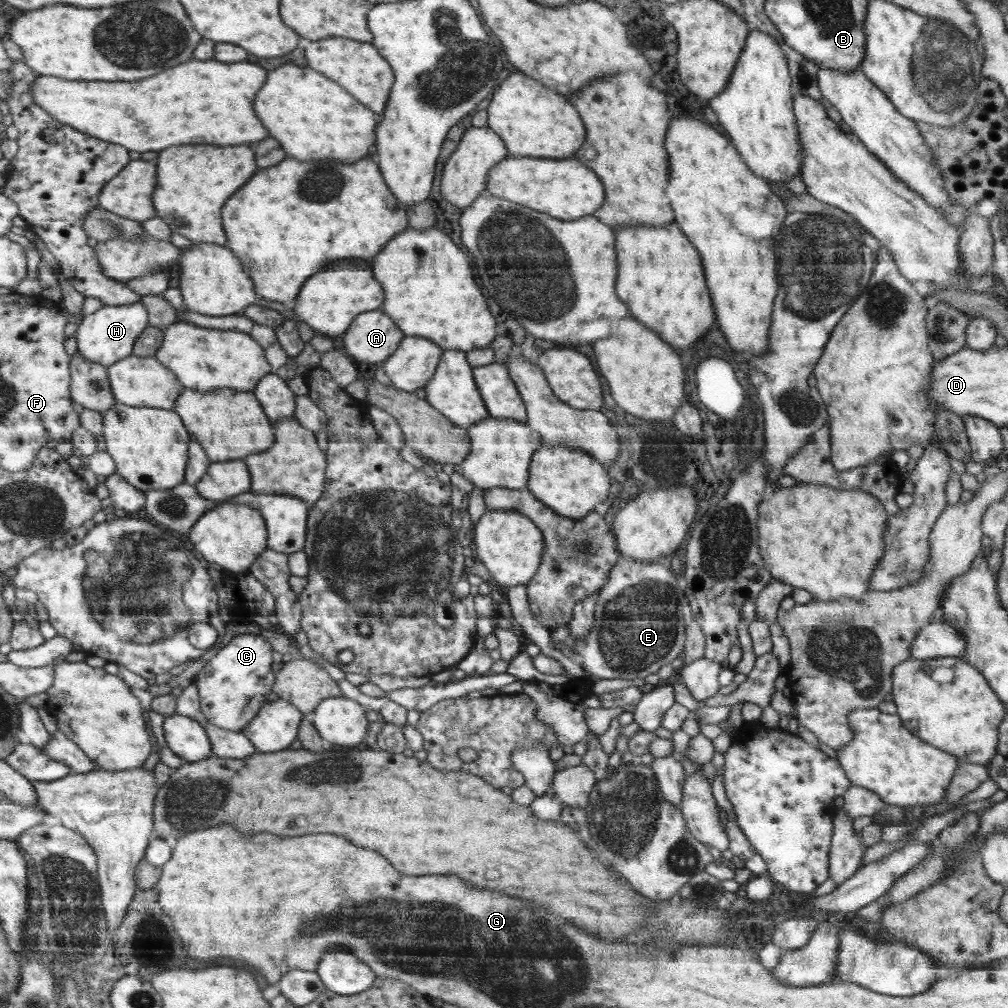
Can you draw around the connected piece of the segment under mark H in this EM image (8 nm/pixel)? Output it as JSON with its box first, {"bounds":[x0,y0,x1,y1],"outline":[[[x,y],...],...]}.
{"bounds":[74,302,150,367],"outline":[[[143,302],[130,305],[106,305],[92,315],[88,315],[74,328],[77,337],[78,353],[107,367],[132,356],[136,344],[150,326],[150,312]]]}

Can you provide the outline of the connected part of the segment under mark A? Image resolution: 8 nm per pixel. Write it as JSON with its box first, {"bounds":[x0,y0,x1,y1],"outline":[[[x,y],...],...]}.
{"bounds":[345,310,406,364],"outline":[[[374,310],[364,312],[354,321],[354,328],[345,332],[346,355],[356,363],[382,364],[401,345],[406,334],[398,330],[397,322],[390,316]]]}

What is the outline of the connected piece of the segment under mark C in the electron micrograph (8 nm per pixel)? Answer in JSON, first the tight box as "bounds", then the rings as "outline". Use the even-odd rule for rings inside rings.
{"bounds":[196,635,276,731],"outline":[[[238,635],[221,649],[196,676],[196,682],[200,687],[201,707],[208,721],[221,725],[226,730],[244,731],[250,722],[257,718],[258,711],[264,706],[266,694],[270,694],[270,688],[276,684],[270,666],[272,666],[272,650],[262,635]]]}

